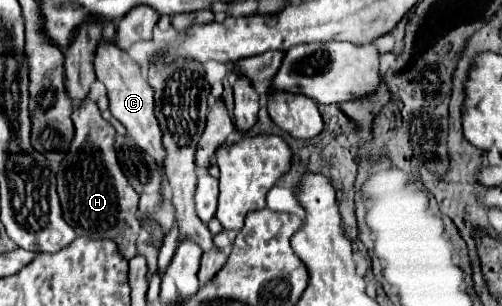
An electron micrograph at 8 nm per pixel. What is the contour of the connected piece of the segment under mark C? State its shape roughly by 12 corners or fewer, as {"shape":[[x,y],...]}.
{"shape":[[114,44],[96,50],[110,112],[164,166],[154,92]]}

